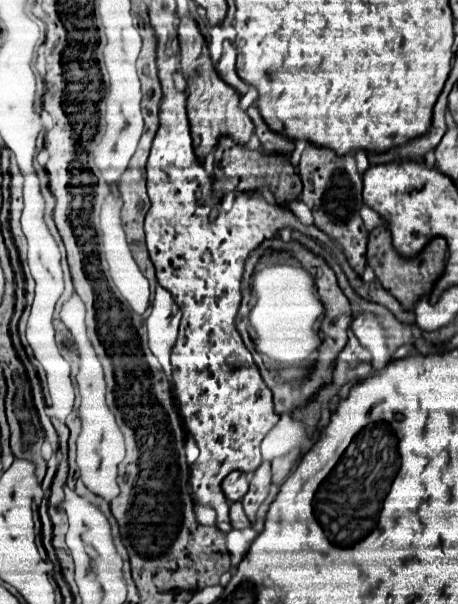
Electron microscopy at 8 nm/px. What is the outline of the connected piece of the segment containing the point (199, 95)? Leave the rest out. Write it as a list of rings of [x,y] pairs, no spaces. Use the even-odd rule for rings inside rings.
[[[190,16],[180,20],[178,40],[180,40],[180,64],[182,64],[180,70],[188,84],[186,110],[188,110],[188,120],[190,120],[190,128],[192,128],[192,144],[194,144],[194,152],[196,152],[198,160],[204,162],[204,158],[218,146],[218,140],[222,136],[230,136],[238,144],[248,144],[248,140],[254,132],[254,124],[248,118],[248,114],[244,110],[240,110],[238,92],[232,86],[228,86],[214,70],[206,40]]]

